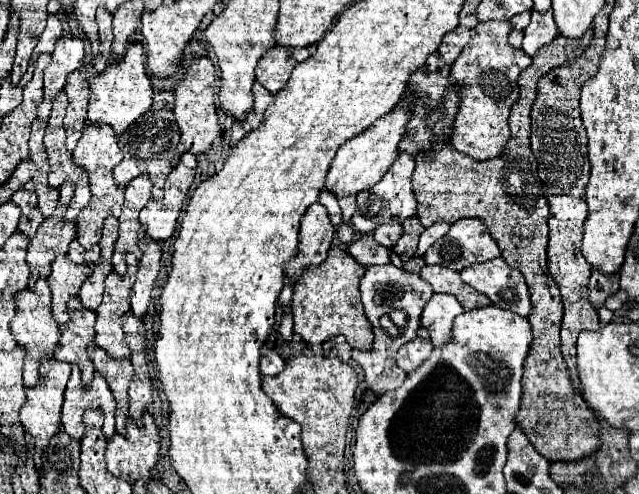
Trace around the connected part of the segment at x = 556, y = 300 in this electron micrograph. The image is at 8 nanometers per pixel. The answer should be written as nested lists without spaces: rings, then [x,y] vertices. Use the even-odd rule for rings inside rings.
[[[558,35],[542,53],[538,53],[538,57],[532,57],[532,65],[518,77],[520,99],[512,107],[508,119],[512,137],[502,157],[476,163],[452,149],[452,145],[446,145],[430,163],[418,159],[412,175],[412,189],[418,201],[416,217],[424,227],[440,221],[456,223],[466,217],[480,219],[498,243],[502,259],[524,275],[532,295],[532,313],[528,321],[532,325],[534,341],[524,361],[518,427],[522,427],[522,433],[526,433],[528,441],[542,457],[566,463],[588,457],[600,449],[600,423],[570,383],[572,379],[560,353],[562,299],[554,277],[548,273],[548,199],[542,193],[536,159],[530,149],[530,109],[536,99],[536,83],[552,69],[578,59],[582,51],[584,45]]]

